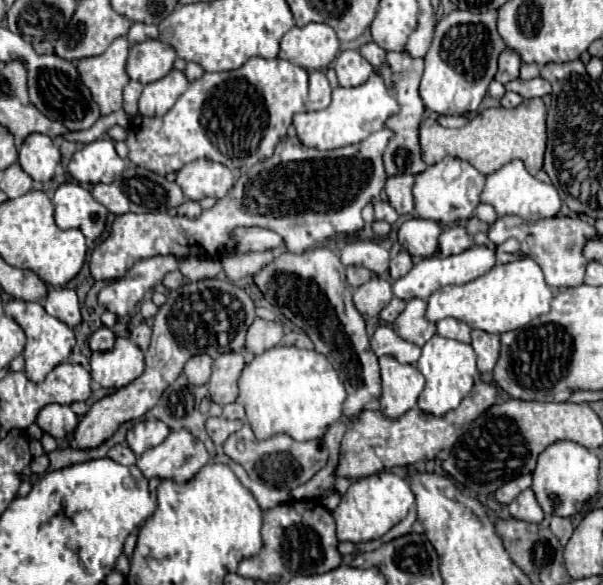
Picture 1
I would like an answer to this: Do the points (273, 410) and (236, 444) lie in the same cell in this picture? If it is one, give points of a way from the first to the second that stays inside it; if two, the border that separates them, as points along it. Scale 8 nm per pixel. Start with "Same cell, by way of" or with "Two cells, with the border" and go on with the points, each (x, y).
Two cells, with the border (246, 422), (251, 426), (258, 440), (270, 439), (273, 435), (278, 435), (279, 433), (286, 433), (289, 437), (300, 442), (322, 439)

